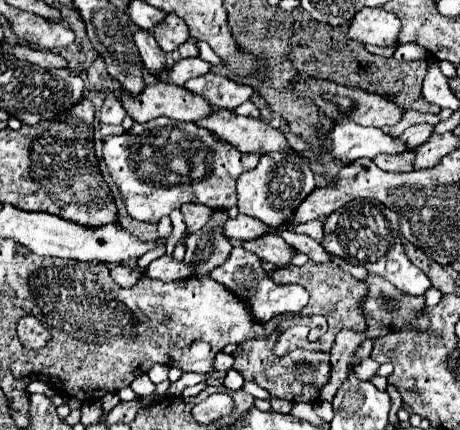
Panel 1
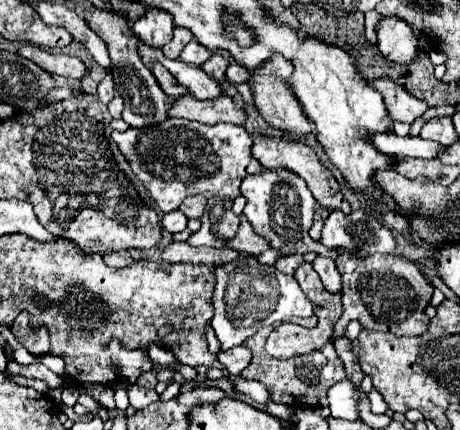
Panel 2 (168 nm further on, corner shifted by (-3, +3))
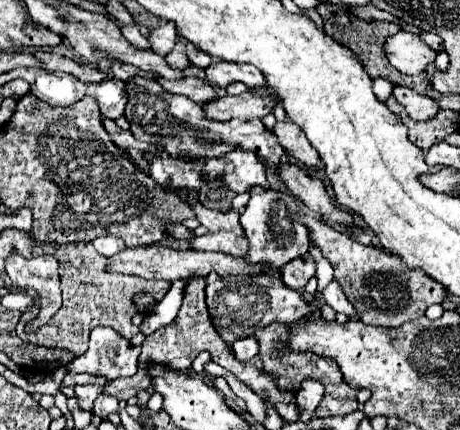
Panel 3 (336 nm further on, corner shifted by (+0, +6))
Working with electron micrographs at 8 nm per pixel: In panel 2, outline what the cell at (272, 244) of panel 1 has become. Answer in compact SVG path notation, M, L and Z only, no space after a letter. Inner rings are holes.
M241 219L235 237L229 239L227 245L231 245L233 249L239 249L243 253L251 253L251 255L259 255L261 251L269 249L267 241L263 237L259 237L259 235L253 233L253 227L249 225L247 219Z

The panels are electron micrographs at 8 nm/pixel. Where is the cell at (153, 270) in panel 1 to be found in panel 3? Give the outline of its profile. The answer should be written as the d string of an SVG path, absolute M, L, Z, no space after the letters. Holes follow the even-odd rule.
M218 232L218 234L204 234L190 240L190 248L204 250L204 252L222 252L236 258L244 258L248 252L246 238L240 238L230 232Z

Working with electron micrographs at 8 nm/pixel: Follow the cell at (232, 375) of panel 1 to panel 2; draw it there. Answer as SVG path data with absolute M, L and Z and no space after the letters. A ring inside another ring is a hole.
M229 377L235 385L237 385L237 389L241 391L241 393L245 393L245 395L249 395L253 401L257 401L257 403L261 403L261 405L267 405L269 401L273 401L271 397L269 397L269 391L265 389L265 385L261 385L261 383L255 383L255 381L247 381L247 379L243 379L243 377Z

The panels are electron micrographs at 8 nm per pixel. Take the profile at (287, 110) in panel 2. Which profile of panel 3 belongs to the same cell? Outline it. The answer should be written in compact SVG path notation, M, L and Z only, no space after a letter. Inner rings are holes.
M286 118L284 122L276 122L276 126L274 126L272 132L278 136L280 144L282 144L300 164L304 164L304 166L308 166L308 168L320 166L320 156L318 156L318 152L316 152L316 150L312 148L312 144L308 142L304 130L298 130L298 126L296 126L290 118Z

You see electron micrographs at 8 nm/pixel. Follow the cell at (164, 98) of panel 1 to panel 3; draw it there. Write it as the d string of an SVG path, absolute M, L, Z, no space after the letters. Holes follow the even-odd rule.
M244 92L240 96L224 96L216 98L212 102L202 104L202 110L206 118L210 120L254 120L266 116L274 106L272 98L258 98L252 92Z

